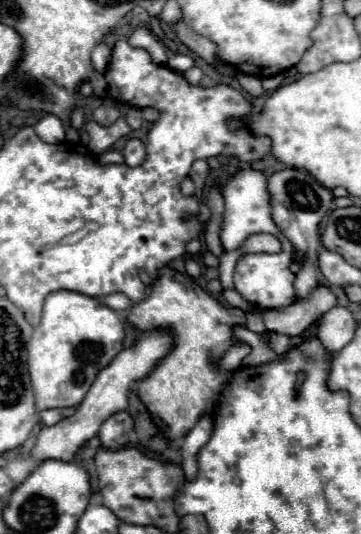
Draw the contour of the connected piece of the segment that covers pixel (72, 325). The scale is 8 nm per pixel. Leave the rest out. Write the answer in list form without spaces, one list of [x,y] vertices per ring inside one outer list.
[[[56,291],[46,297],[42,321],[28,341],[28,371],[40,411],[54,407],[78,407],[100,369],[114,359],[124,345],[122,319],[82,293]]]

